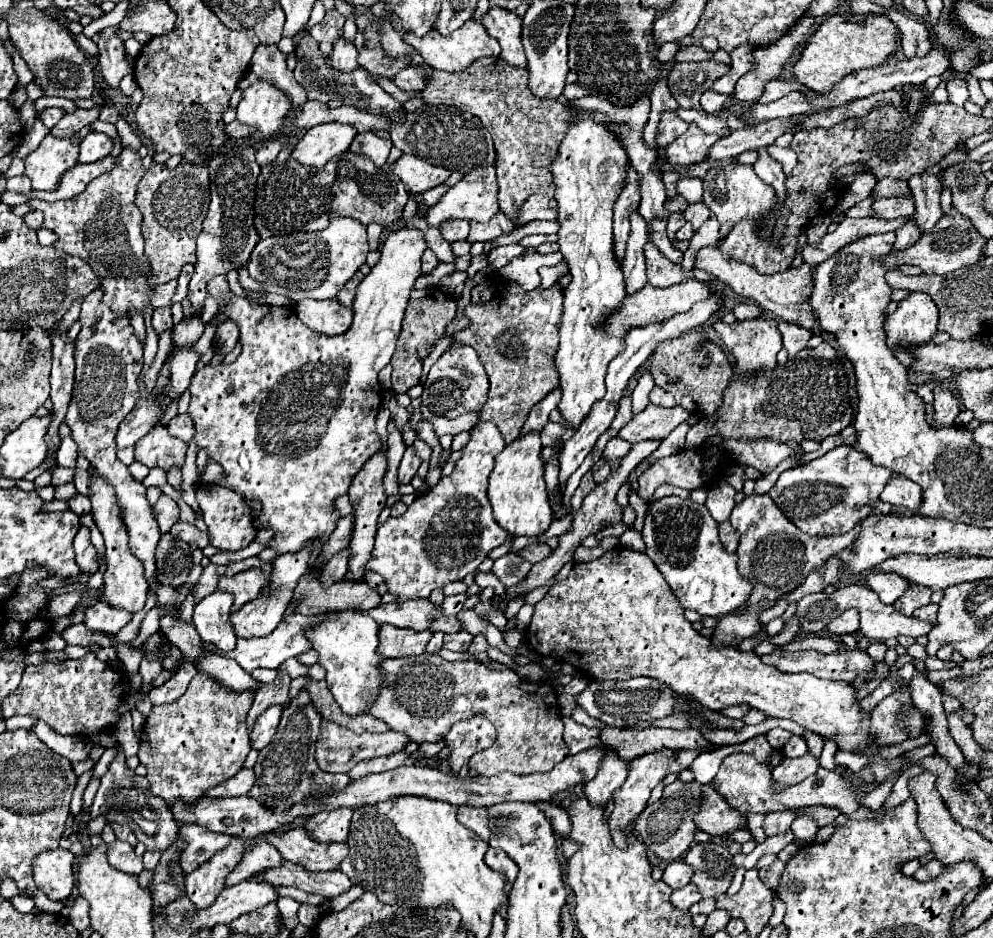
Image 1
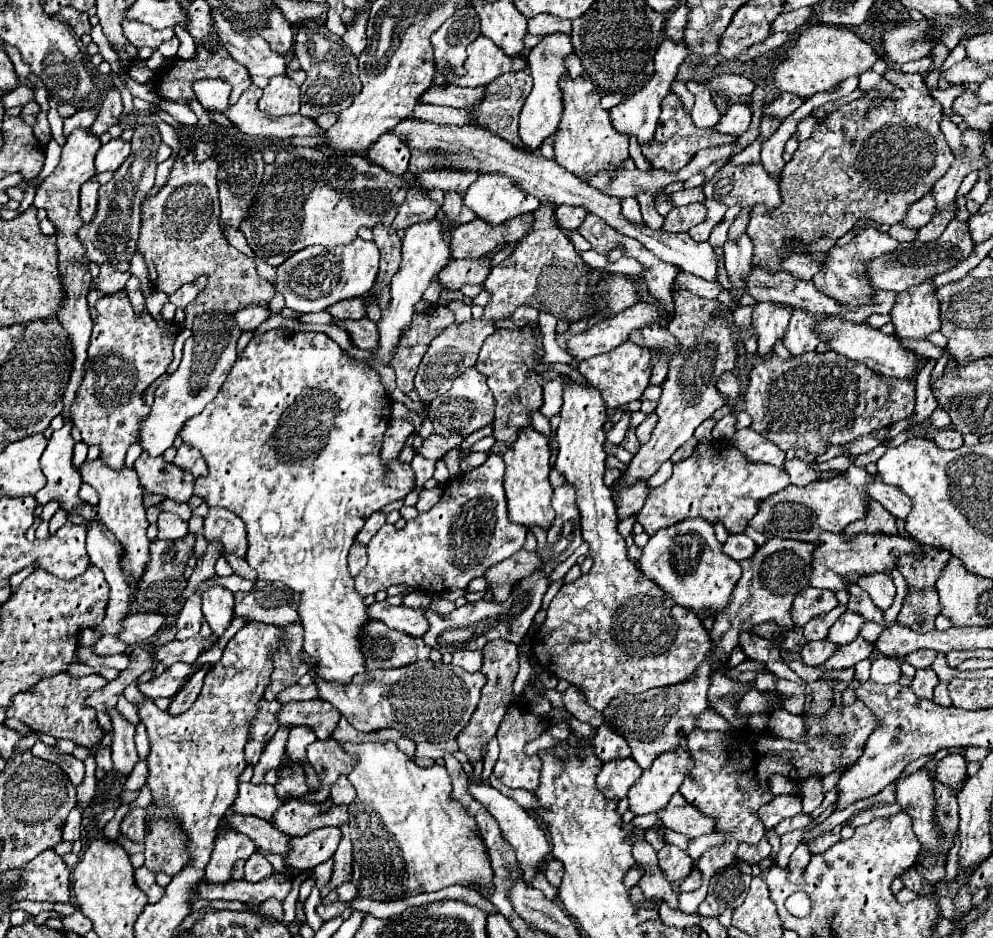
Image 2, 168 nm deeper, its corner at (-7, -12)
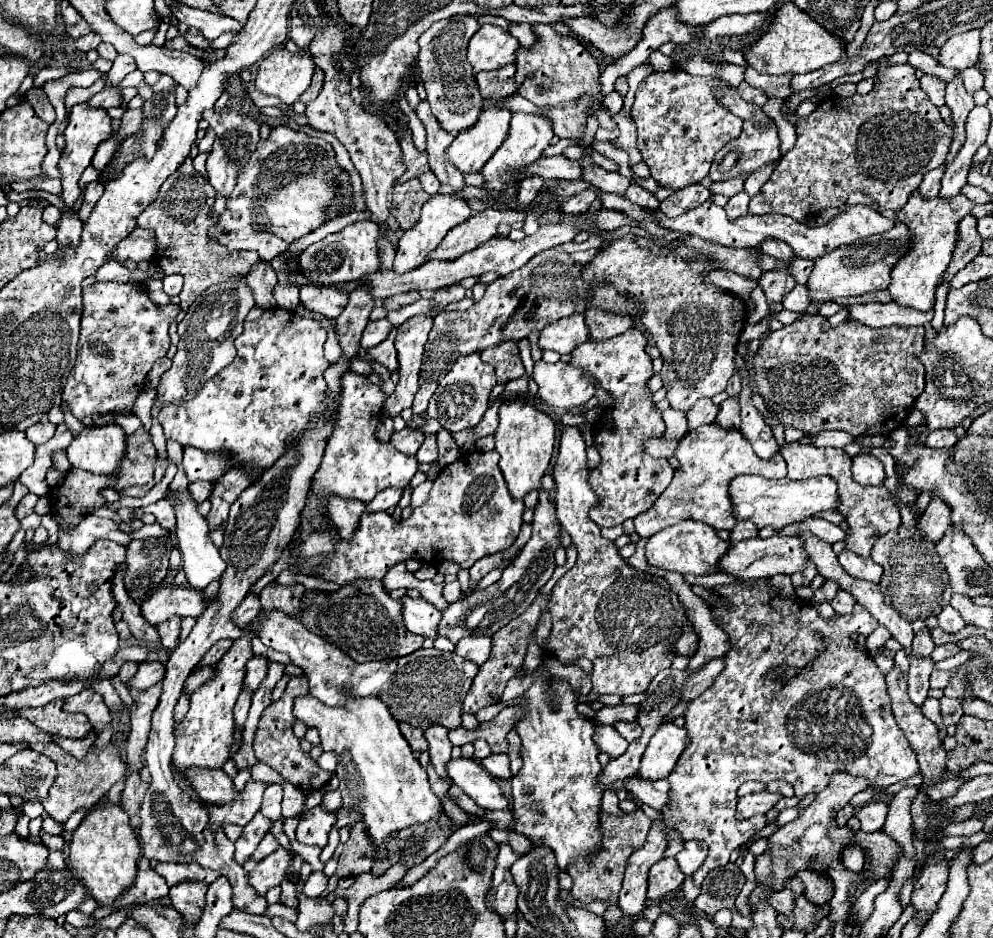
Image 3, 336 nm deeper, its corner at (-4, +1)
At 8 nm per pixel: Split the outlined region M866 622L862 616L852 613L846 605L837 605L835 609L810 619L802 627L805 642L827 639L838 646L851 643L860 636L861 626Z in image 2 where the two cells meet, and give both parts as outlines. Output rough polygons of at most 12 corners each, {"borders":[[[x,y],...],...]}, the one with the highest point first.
{"borders":[[[848,606],[810,619],[802,627],[805,642],[826,639],[828,629]],[[852,611],[842,613],[828,629],[827,640],[838,646],[860,636],[866,622]]]}

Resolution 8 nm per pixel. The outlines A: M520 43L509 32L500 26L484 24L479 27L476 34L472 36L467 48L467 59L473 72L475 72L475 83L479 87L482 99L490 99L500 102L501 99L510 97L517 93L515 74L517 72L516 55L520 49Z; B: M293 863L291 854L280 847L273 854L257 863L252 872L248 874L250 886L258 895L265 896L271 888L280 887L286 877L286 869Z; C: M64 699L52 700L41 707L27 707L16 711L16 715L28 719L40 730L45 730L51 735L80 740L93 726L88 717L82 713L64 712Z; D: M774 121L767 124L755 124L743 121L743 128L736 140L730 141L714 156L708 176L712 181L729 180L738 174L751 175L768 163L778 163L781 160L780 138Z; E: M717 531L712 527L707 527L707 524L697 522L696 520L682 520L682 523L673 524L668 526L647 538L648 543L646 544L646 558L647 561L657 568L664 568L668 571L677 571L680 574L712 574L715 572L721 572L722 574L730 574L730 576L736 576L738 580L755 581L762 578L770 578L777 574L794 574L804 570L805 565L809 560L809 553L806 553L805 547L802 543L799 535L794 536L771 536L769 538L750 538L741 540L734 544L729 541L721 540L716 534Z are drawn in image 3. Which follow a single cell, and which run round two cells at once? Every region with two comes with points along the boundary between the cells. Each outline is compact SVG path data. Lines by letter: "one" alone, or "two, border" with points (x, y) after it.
A: two, border (514, 64), (507, 63), (496, 69), (482, 70), (475, 74)
B: one
C: one
D: one
E: two, border (731, 544), (717, 562), (717, 571)

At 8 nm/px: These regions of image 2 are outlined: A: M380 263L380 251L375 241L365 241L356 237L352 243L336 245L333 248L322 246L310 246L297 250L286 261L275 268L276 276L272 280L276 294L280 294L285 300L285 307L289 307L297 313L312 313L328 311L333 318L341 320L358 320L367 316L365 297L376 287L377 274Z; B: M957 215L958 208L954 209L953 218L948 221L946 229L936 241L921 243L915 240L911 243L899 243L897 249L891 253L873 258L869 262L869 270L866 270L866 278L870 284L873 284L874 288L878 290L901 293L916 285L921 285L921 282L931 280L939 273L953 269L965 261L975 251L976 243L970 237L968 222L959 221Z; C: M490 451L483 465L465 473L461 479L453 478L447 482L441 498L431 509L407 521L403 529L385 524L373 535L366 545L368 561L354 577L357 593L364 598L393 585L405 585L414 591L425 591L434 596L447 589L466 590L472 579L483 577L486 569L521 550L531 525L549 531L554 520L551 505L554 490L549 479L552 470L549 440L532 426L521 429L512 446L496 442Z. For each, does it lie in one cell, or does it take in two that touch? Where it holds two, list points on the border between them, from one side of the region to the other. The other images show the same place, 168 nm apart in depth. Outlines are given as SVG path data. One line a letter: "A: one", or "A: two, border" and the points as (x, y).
A: two, border (364, 298), (360, 296), (345, 298), (331, 304), (326, 310)
B: one
C: two, border (491, 452), (499, 452), (504, 465), (503, 491), (507, 517), (527, 528)

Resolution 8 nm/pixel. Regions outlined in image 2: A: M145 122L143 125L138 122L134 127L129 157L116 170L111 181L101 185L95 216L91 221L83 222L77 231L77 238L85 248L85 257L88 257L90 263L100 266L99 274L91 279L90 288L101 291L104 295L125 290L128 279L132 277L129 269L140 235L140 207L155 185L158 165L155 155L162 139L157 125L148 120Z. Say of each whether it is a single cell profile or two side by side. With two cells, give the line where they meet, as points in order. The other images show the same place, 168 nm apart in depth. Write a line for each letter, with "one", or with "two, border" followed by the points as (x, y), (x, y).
A: two, border (100, 266), (103, 263), (107, 263), (115, 269), (128, 272)

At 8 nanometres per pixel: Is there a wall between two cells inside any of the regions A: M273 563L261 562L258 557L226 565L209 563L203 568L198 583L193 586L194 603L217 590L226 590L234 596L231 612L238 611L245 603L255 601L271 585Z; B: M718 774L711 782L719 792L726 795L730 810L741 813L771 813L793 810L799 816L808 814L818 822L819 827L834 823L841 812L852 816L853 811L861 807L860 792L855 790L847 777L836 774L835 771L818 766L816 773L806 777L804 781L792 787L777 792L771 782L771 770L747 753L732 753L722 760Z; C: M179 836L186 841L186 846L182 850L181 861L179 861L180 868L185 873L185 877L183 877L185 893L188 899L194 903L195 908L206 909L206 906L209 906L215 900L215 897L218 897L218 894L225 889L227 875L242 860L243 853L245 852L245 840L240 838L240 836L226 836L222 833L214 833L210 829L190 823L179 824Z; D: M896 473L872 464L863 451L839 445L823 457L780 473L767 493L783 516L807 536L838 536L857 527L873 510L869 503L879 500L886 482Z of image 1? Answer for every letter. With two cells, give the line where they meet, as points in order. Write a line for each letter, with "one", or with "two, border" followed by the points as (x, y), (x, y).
A: two, border (263, 564), (241, 570), (229, 576), (223, 575), (217, 582), (217, 589)
B: two, border (794, 811), (817, 804), (834, 806), (840, 812)
C: two, border (231, 836), (228, 844), (215, 851), (206, 860), (185, 874)
D: one

